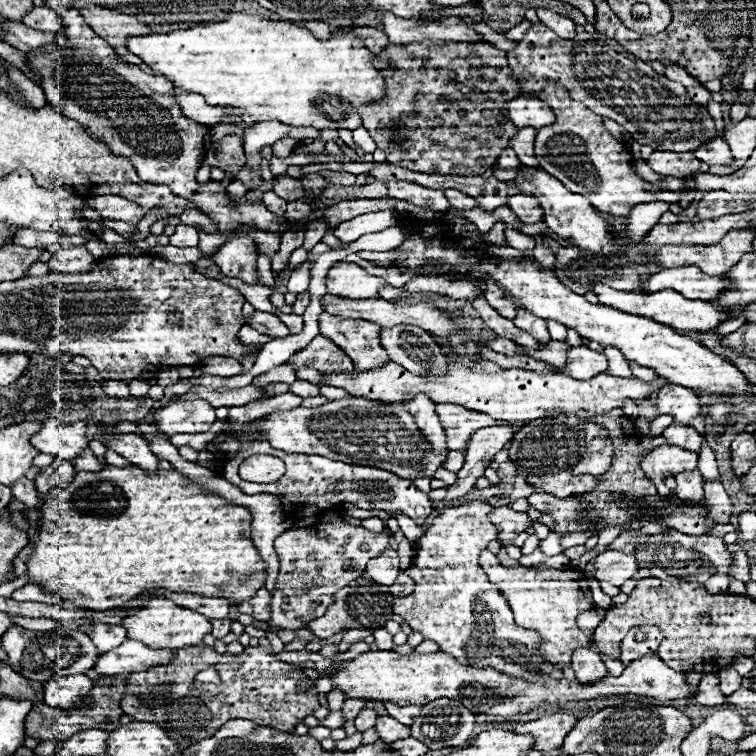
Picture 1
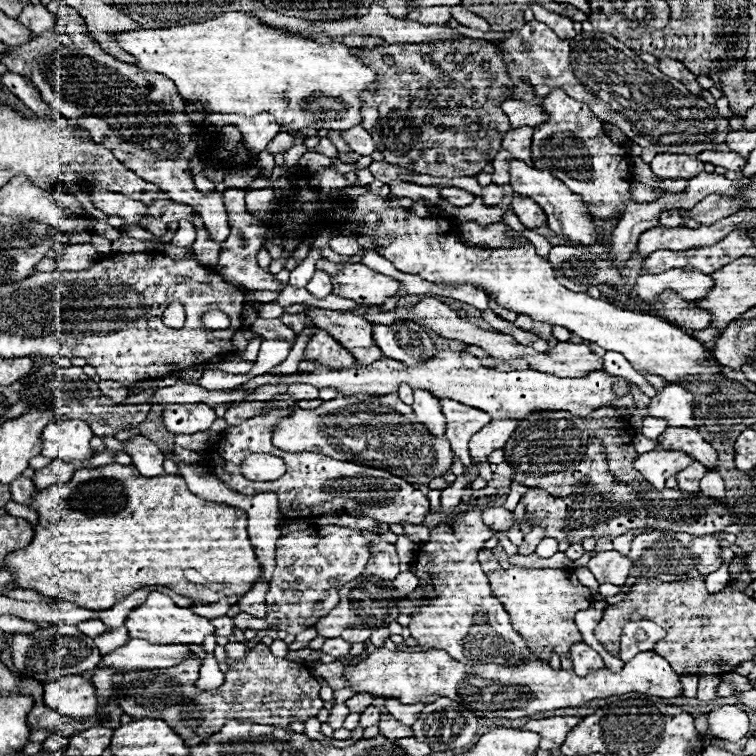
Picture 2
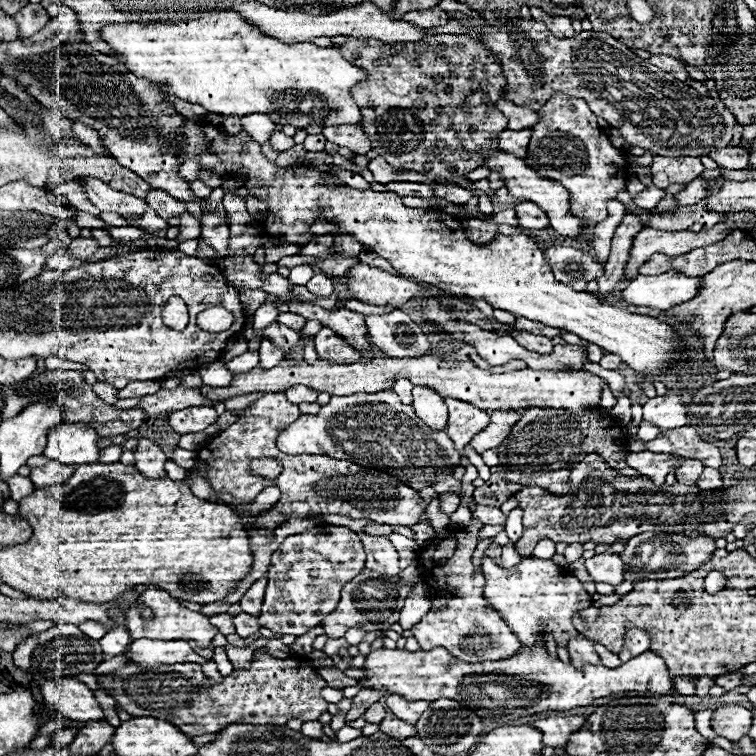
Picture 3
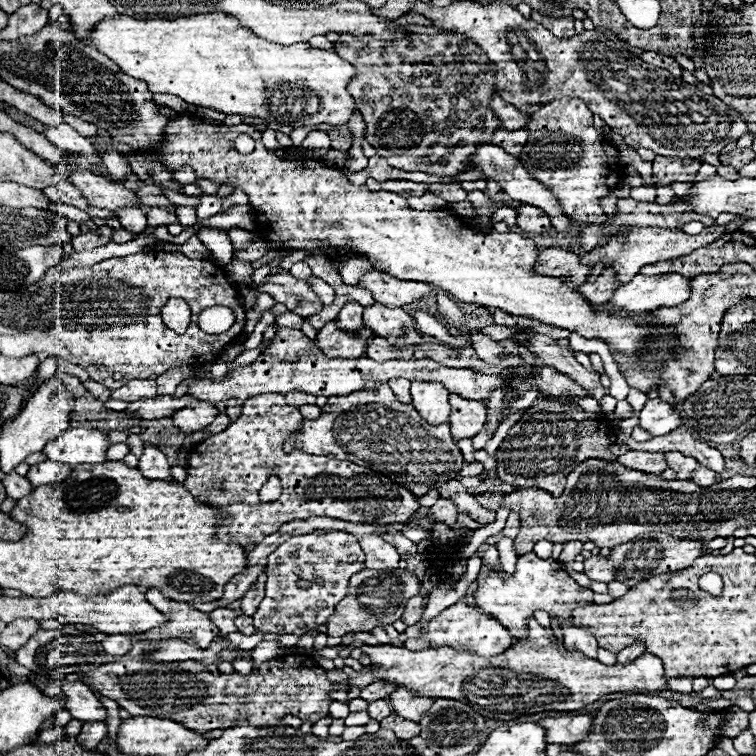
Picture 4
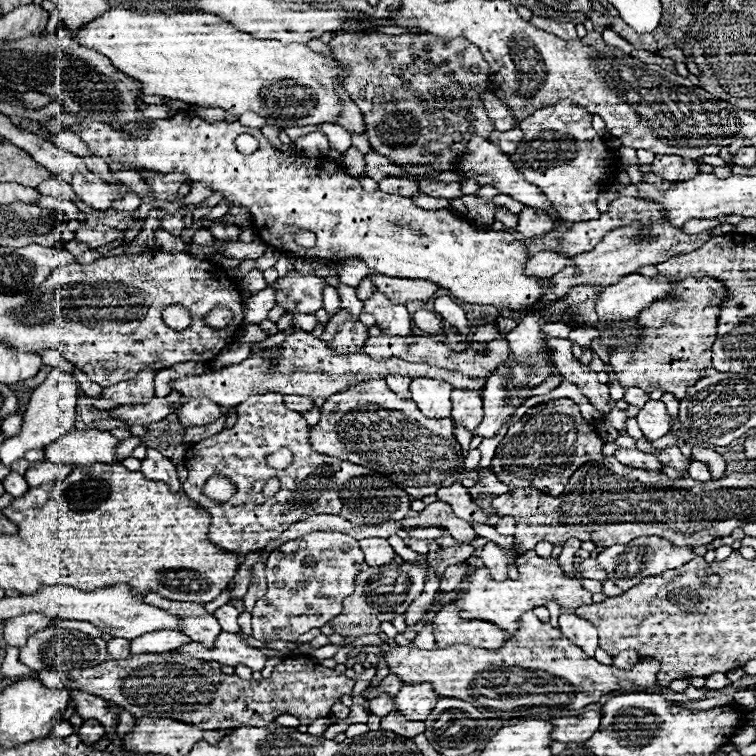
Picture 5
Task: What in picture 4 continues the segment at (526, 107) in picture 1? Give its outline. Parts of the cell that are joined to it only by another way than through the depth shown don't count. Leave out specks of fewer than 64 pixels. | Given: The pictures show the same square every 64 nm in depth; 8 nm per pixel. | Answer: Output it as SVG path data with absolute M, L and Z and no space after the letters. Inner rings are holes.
M492 96L490 102L490 110L494 110L502 122L502 128L524 128L530 120L530 114L520 112L516 108L512 108L512 104L506 104L500 96Z

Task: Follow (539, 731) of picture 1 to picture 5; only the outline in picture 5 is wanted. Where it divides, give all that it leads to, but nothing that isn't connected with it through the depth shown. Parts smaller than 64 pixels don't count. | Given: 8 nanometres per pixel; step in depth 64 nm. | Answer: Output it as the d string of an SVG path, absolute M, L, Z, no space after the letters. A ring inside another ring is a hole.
M590 710L580 716L566 716L566 718L550 718L554 730L550 734L552 740L564 744L582 744L592 738L592 734L600 728L600 710Z

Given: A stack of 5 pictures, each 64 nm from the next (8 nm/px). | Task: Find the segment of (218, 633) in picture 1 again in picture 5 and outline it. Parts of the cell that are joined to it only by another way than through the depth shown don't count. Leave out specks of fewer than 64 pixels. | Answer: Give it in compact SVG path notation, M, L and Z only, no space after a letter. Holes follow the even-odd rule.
M230 604L220 606L218 610L214 610L214 616L216 616L216 620L224 632L240 632L240 626L236 624L238 610L234 606L230 606Z

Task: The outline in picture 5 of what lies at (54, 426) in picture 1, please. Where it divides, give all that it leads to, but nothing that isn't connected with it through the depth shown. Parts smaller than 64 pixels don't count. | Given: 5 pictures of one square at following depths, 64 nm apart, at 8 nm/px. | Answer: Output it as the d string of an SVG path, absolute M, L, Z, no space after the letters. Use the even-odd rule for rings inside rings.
M96 428L72 430L56 444L50 444L50 458L46 448L46 460L54 464L72 464L72 466L92 466L92 464L116 464L114 448L118 440L110 432Z

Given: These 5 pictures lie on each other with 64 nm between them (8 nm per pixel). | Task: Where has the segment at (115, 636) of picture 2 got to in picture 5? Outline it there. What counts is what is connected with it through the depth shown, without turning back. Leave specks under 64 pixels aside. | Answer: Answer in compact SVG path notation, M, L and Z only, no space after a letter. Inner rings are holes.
M110 638L108 642L108 654L112 654L116 660L124 660L130 656L130 642L124 638Z

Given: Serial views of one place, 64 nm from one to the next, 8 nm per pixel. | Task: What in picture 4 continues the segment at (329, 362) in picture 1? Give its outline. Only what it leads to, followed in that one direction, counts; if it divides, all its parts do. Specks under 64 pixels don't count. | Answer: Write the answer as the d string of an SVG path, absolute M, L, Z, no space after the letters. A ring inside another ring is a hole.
M328 322L322 330L318 330L316 342L320 344L320 350L326 352L326 356L362 356L366 352L368 340L372 332L368 328L362 328L358 334L348 334L336 328L334 322Z

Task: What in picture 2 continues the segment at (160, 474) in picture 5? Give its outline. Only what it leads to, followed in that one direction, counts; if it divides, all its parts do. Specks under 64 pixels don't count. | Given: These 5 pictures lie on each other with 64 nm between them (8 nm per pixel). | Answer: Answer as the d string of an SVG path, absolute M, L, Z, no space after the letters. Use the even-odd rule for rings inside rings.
M132 436L124 442L124 452L132 456L134 466L138 466L140 474L154 478L164 472L164 456L158 452L156 444L144 436Z

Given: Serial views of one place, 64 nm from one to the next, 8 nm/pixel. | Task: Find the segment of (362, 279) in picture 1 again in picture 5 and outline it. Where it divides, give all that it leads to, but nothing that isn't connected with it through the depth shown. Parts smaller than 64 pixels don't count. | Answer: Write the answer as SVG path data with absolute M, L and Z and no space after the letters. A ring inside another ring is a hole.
M370 274L376 290L384 292L392 304L406 304L414 300L428 300L436 292L436 284L426 280L396 280L392 276Z

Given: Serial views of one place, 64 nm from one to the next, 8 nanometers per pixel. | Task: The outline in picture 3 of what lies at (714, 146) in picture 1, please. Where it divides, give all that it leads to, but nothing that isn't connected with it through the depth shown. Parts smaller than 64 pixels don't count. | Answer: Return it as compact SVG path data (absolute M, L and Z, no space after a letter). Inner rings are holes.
M724 146L718 150L712 150L708 154L720 168L726 170L744 170L748 166L748 156L750 152L742 150L742 148L734 148L734 146Z

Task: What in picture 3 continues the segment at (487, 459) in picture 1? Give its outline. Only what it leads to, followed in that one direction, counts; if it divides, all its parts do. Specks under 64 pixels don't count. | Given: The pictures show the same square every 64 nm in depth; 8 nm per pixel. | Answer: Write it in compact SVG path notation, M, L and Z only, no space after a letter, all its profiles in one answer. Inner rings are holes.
M492 412L490 414L490 424L478 432L472 438L472 448L478 454L484 454L490 448L498 448L498 444L502 444L508 438L508 432L512 430L512 424L516 424L516 420L520 420L520 412ZM444 492L444 494L440 494L440 508L442 508L444 514L456 512L458 504L460 504L460 496L456 496L456 492Z

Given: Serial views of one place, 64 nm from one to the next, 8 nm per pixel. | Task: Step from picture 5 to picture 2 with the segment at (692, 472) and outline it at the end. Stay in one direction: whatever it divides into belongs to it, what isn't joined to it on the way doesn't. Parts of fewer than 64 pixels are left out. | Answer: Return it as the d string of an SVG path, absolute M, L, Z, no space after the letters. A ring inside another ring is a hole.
M706 472L704 474L704 478L700 480L700 492L704 492L704 496L716 496L716 500L726 502L724 482L722 482L718 472Z

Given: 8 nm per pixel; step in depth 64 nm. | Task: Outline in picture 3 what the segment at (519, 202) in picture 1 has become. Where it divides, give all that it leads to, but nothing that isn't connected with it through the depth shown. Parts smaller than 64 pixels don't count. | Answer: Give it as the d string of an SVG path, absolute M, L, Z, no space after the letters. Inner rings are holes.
M520 202L520 204L516 204L516 214L518 214L520 226L526 230L548 228L548 216L544 216L544 212L540 208L536 208L536 204Z

